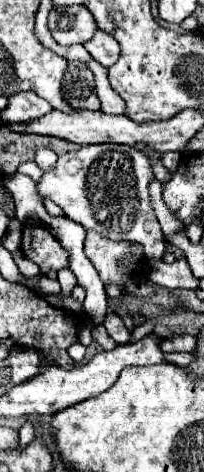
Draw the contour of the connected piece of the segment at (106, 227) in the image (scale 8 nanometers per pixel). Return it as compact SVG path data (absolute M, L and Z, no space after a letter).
M94 144L82 146L78 152L60 154L56 166L42 172L36 190L40 198L56 202L70 220L82 224L86 230L96 230L110 240L138 242L148 260L160 260L166 240L150 206L148 186L152 180L152 158L142 150L118 144Z

